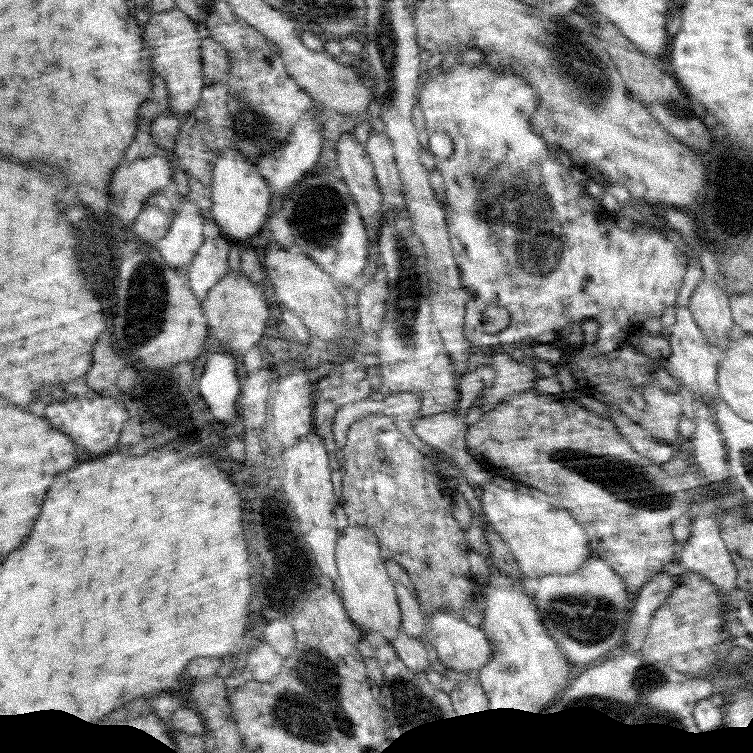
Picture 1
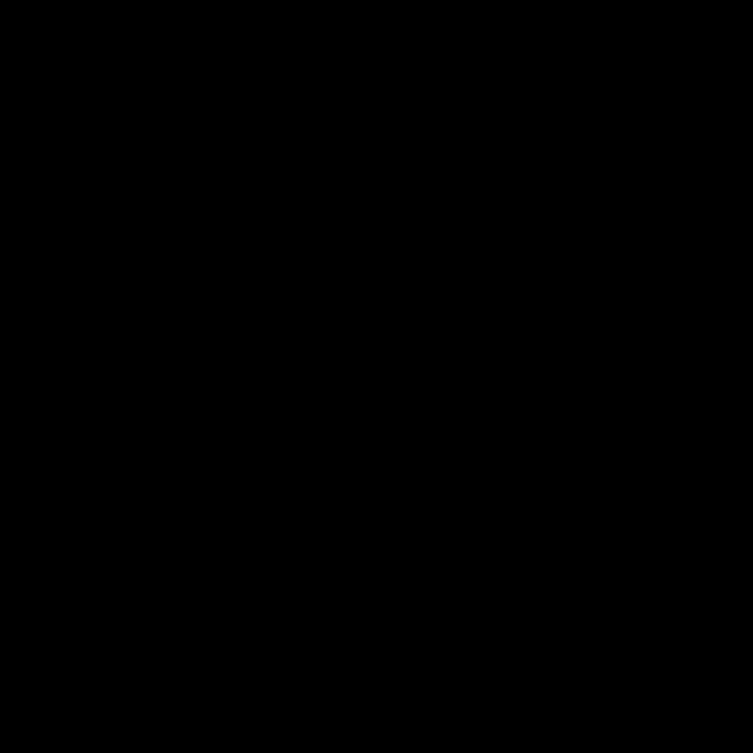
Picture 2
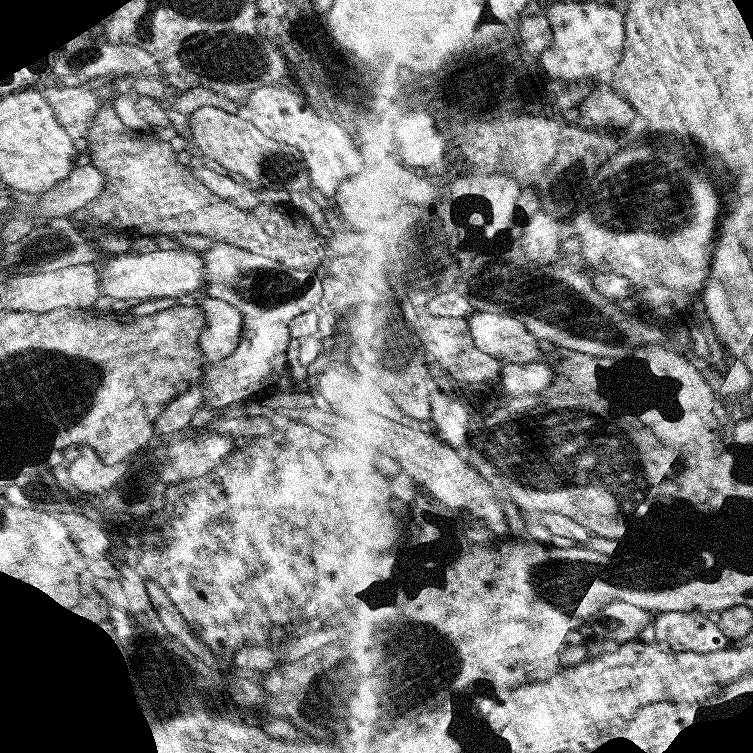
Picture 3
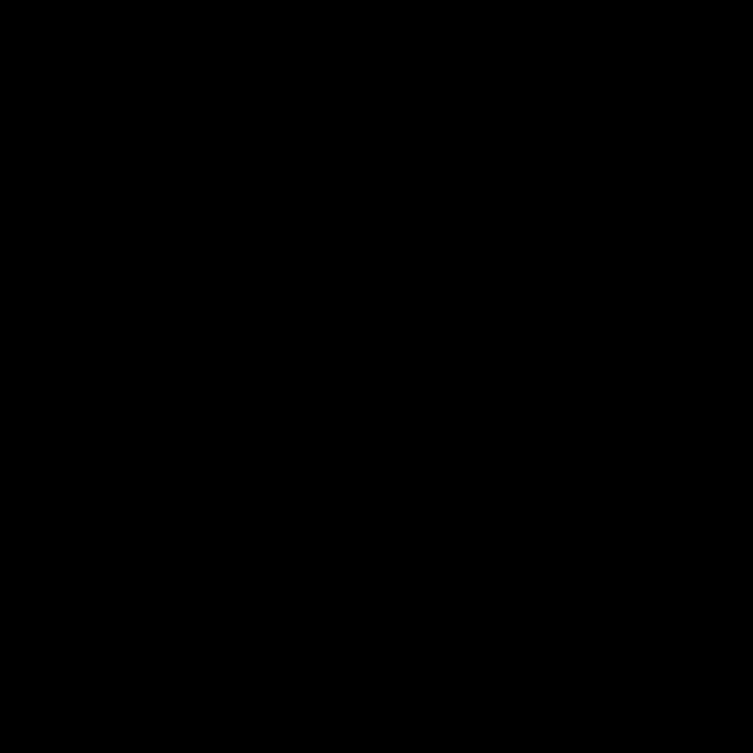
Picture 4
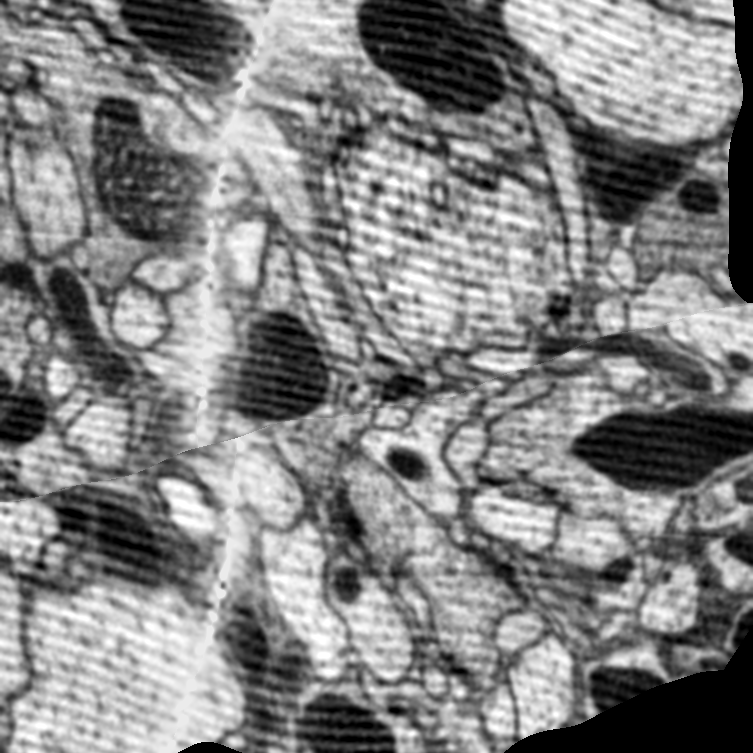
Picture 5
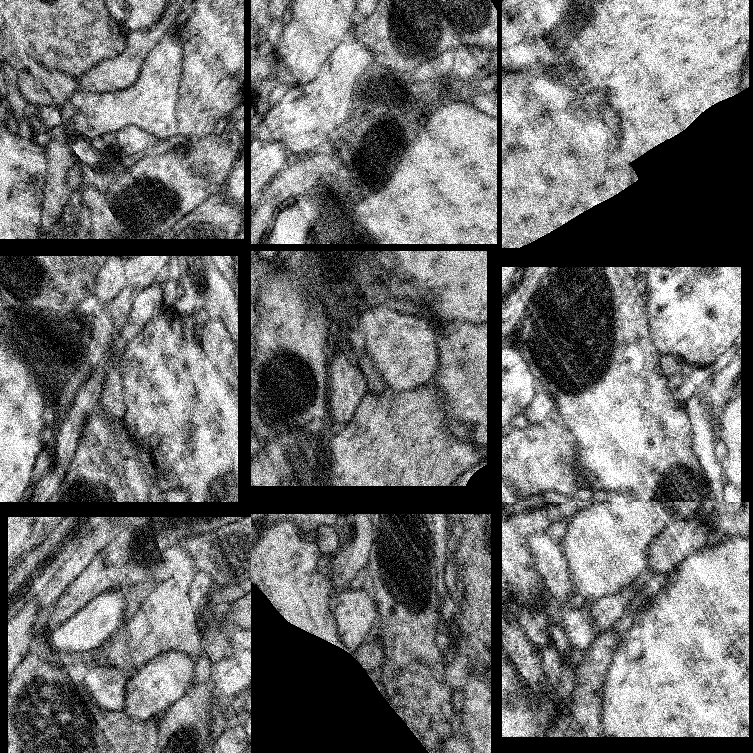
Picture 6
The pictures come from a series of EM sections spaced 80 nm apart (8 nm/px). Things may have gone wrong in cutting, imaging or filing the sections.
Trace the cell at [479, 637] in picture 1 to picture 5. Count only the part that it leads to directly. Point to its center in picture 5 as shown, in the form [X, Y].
[516, 632]

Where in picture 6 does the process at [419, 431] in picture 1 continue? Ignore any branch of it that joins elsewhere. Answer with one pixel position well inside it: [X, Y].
[110, 74]

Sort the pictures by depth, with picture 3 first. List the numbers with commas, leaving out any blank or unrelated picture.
3, 5, 6, 1

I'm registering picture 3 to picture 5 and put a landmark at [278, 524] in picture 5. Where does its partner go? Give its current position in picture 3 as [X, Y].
[354, 187]

